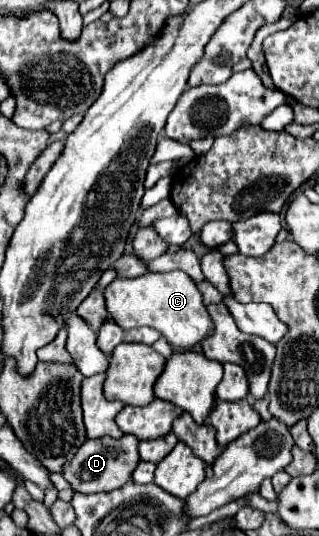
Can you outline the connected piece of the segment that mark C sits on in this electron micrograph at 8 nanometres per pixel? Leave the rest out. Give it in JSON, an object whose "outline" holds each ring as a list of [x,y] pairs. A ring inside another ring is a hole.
{"outline":[[[168,271],[168,273],[144,273],[136,279],[114,279],[106,291],[106,309],[116,325],[124,331],[136,327],[152,327],[160,331],[172,347],[192,349],[200,345],[208,335],[212,335],[214,325],[202,303],[202,295],[196,283],[184,271]]]}

